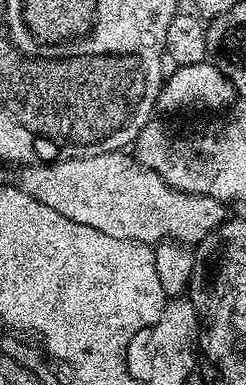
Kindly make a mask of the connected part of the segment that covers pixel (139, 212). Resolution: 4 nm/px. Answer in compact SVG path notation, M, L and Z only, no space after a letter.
M110 151L80 159L60 159L57 163L46 165L27 165L20 171L23 172L20 173L17 183L26 195L32 195L37 201L49 205L49 209L57 209L61 217L81 225L89 225L89 229L109 233L109 237L132 239L138 243L152 245L164 241L198 245L229 218L228 208L218 199L190 195L173 189L157 173L148 171L140 163L134 162L132 156L123 151Z

